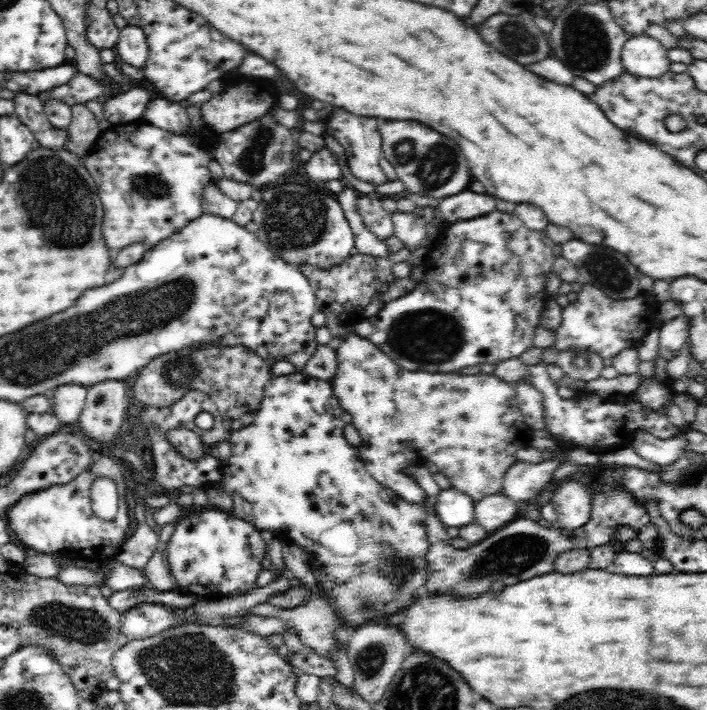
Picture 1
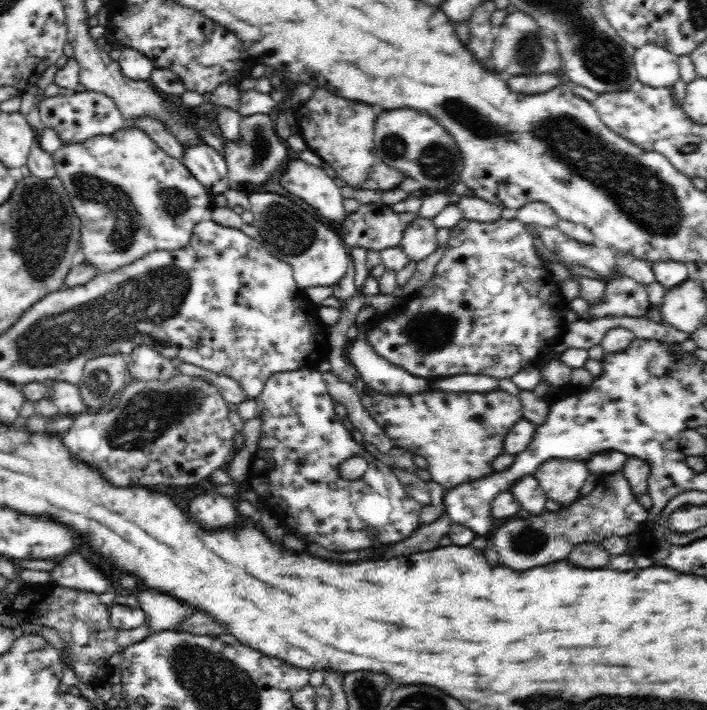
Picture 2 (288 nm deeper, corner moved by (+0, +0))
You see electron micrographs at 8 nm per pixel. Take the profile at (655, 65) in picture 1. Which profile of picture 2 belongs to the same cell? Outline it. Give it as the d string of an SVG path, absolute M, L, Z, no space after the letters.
M646 44L634 54L634 66L640 86L672 88L680 78L678 56L658 44Z

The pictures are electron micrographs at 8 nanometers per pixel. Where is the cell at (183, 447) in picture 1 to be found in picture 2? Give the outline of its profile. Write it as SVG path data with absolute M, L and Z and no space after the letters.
M174 374L162 380L130 380L122 392L116 394L112 408L96 414L80 414L74 426L64 432L62 442L70 448L70 454L90 462L104 470L104 474L116 486L128 484L174 484L186 486L210 478L218 470L226 470L232 462L234 448L234 426L228 420L232 414L230 404L224 400L216 384L202 376Z

